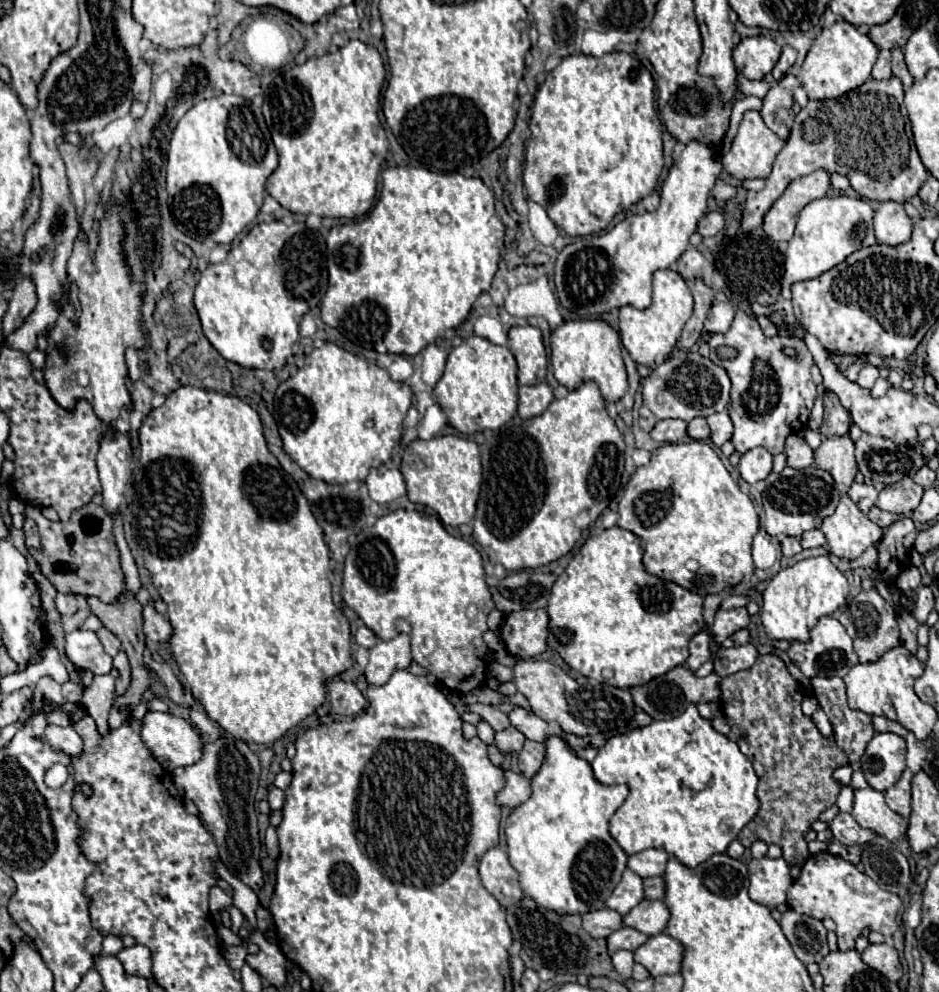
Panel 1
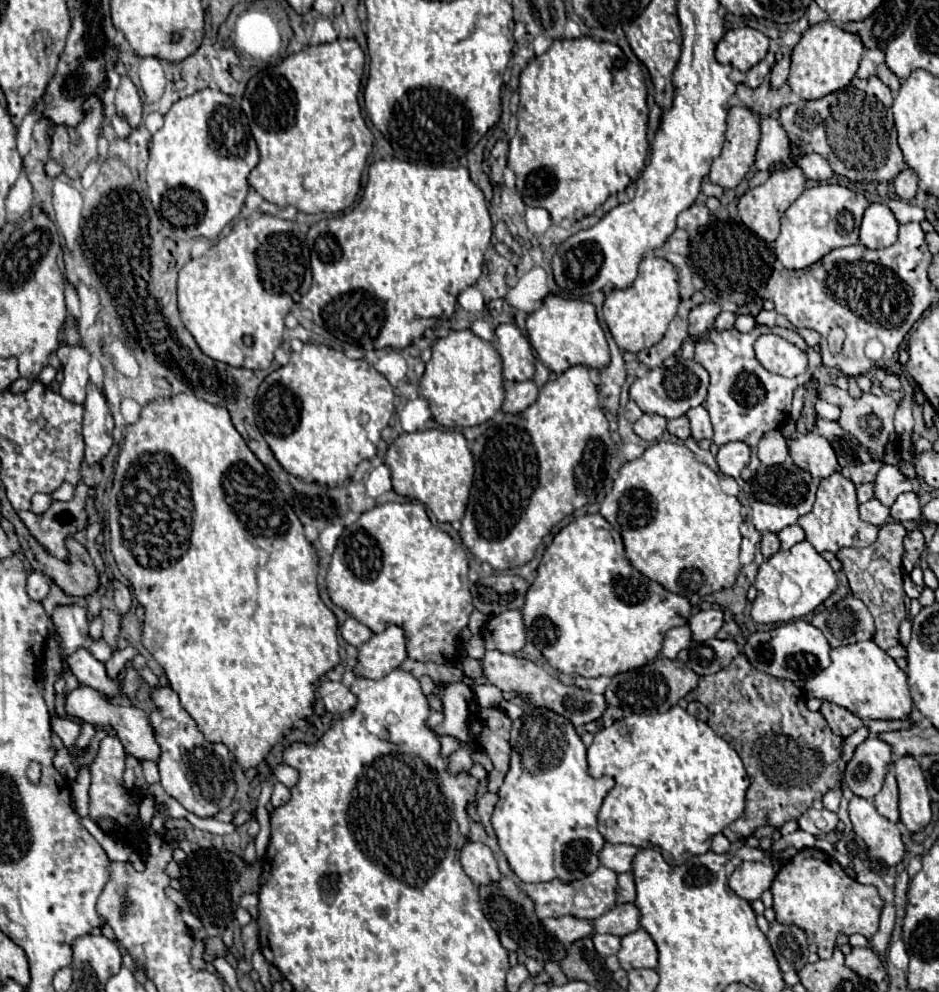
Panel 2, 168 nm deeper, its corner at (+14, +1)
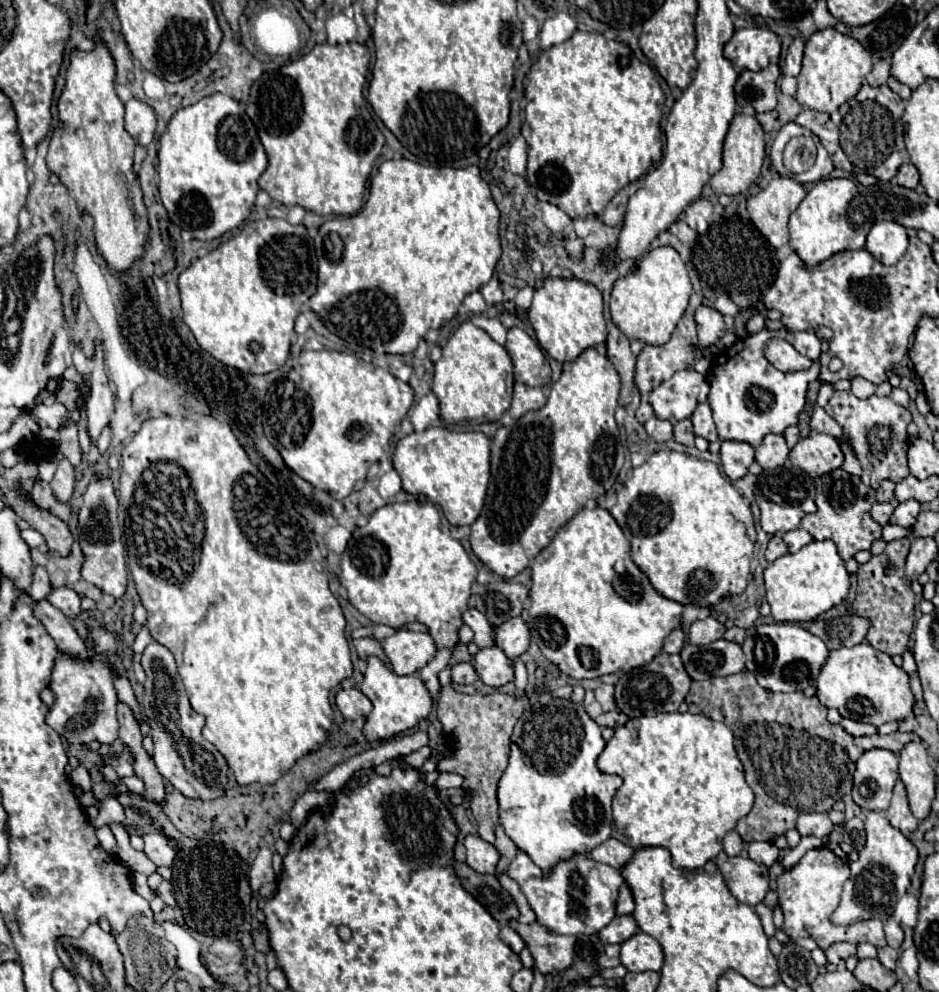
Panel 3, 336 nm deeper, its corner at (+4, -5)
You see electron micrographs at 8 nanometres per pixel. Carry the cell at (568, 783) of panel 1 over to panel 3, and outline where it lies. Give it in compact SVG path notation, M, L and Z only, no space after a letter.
M551 697L545 703L533 703L523 711L513 729L509 765L497 783L499 819L505 833L543 869L543 873L549 873L561 859L575 853L585 855L611 837L611 799L623 779L597 769L597 757L603 749L605 741L601 737L601 727L587 715L583 705L573 703L571 699Z

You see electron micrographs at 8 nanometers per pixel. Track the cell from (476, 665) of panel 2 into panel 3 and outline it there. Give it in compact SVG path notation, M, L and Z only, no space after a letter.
M457 663L451 669L451 679L457 685L471 685L471 683L477 681L477 673L475 673L475 669L473 669L471 663Z

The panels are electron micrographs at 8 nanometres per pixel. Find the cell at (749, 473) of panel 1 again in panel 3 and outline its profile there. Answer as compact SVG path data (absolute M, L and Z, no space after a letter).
M721 441L721 465L731 481L741 479L753 461L755 461L755 451L749 443Z

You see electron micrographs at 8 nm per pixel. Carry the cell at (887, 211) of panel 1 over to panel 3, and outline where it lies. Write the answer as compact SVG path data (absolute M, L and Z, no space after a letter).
M893 221L875 223L867 235L865 249L883 265L895 265L907 251L907 229Z

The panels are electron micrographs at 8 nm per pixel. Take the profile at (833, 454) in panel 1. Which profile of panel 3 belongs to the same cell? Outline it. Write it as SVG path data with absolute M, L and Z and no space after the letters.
M811 431L809 437L799 439L789 451L789 461L801 471L807 471L807 475L821 477L843 465L843 453L835 437Z

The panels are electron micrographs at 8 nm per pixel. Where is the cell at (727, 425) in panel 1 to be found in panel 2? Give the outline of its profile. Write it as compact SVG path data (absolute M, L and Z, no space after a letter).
M703 405L689 409L687 417L691 421L691 435L695 441L703 441L703 439L711 439L713 437L713 425L709 419L709 413Z

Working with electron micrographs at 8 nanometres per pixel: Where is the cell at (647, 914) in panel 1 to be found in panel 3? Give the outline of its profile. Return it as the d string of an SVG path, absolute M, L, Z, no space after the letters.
M623 915L623 917L615 917L609 925L605 925L599 931L599 937L603 943L623 943L635 933L637 933L637 923L633 915Z

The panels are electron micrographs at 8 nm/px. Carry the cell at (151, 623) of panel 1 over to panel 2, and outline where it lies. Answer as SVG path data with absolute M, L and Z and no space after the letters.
M111 581L111 585L115 587L115 605L119 607L119 613L127 615L131 611L131 591L119 581Z

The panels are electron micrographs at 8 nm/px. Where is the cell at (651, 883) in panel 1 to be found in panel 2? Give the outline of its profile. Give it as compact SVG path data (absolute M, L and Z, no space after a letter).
M621 873L619 875L619 887L617 887L617 903L633 903L637 897L635 891L635 881L633 881L633 873Z

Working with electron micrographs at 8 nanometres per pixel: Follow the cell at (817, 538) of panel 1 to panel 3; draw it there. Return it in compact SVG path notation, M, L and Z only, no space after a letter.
M793 529L793 531L789 531L789 533L783 535L783 541L787 543L787 547L789 547L791 553L797 553L801 547L805 547L807 543L811 543L813 537L805 529Z

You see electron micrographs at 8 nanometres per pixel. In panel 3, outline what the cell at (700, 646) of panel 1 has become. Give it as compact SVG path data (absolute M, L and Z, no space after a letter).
M673 629L663 643L663 651L665 653L679 653L681 647L683 647L683 641L685 641L685 631L683 629Z

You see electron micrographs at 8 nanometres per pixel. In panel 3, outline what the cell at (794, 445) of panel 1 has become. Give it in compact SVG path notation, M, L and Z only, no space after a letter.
M767 435L763 439L763 443L755 449L755 461L763 467L763 469L775 469L779 467L785 459L789 457L789 447L785 443L783 435Z

